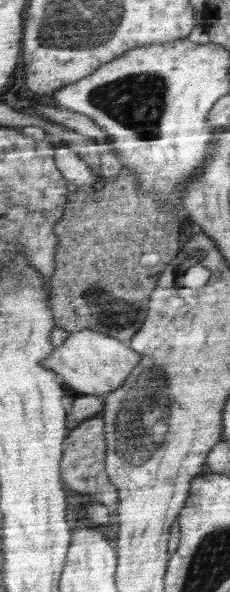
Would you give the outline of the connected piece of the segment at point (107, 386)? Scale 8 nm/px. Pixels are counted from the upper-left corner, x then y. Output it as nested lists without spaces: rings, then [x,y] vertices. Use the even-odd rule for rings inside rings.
[[[82,329],[70,333],[66,341],[56,347],[56,351],[52,351],[46,359],[40,361],[40,365],[60,374],[64,383],[74,391],[86,395],[104,396],[120,388],[141,360],[143,360],[142,354],[133,350],[128,343],[109,337],[107,334]]]

